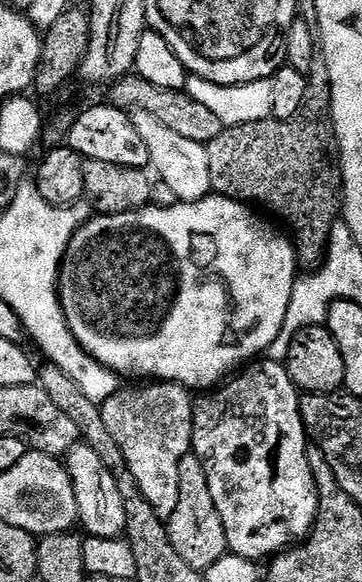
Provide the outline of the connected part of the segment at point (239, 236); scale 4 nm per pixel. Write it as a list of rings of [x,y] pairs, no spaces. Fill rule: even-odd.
[[[210,195],[202,201],[182,201],[171,207],[150,203],[144,209],[126,213],[102,213],[84,221],[73,233],[65,257],[61,260],[61,273],[57,276],[57,296],[61,298],[65,322],[71,327],[75,339],[100,365],[107,366],[112,373],[122,378],[176,381],[190,391],[212,390],[238,367],[260,358],[269,350],[271,343],[275,343],[283,327],[283,319],[287,319],[293,283],[299,276],[299,262],[292,240],[284,232],[276,233],[271,226],[264,225],[252,212],[256,213],[248,204],[233,201],[230,197]]]

